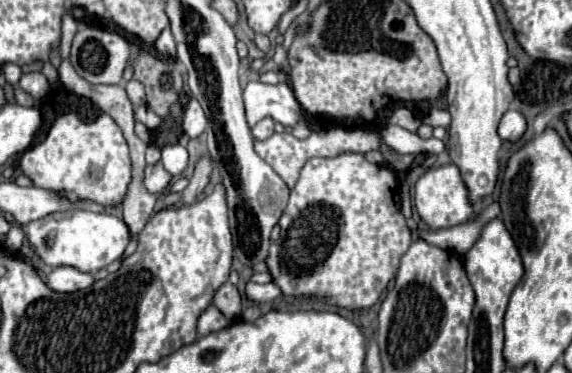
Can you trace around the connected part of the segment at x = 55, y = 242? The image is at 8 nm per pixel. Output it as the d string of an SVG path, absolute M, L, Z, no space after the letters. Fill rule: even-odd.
M67 209L65 213L53 213L47 219L31 221L23 227L33 253L51 267L69 265L83 273L97 273L109 263L119 259L131 241L129 229L123 219L109 213L93 213L85 209Z

